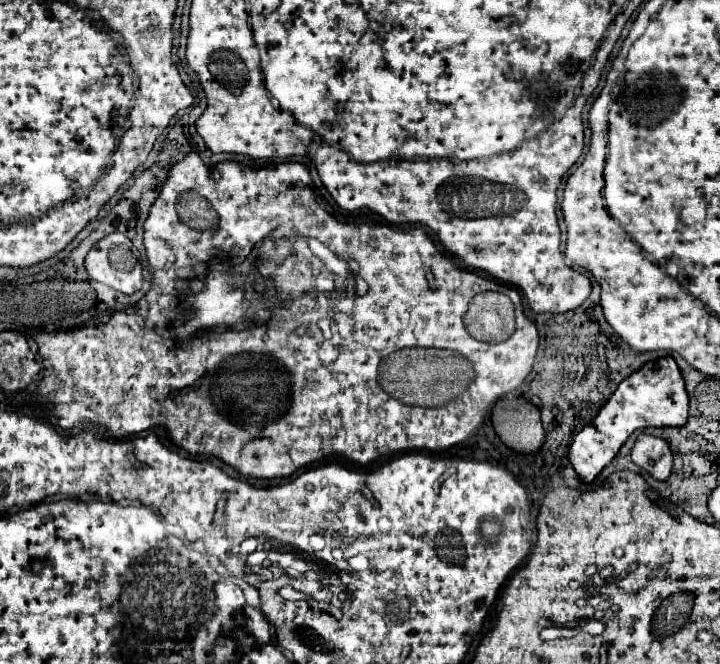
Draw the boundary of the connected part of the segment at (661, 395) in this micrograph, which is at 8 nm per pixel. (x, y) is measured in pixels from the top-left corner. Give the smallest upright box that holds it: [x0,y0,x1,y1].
[568,357,688,483]

